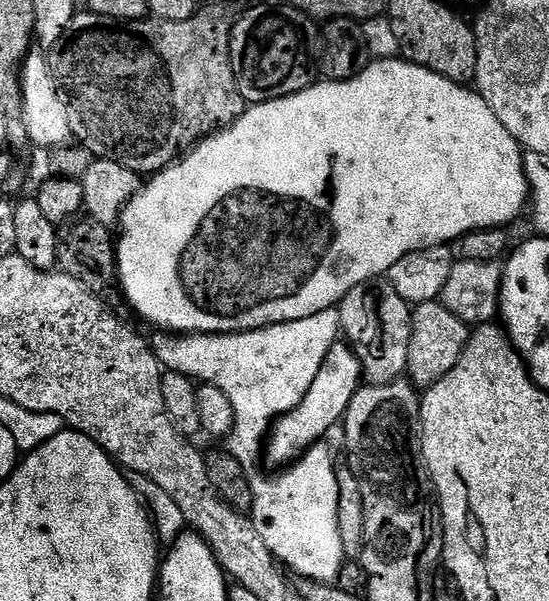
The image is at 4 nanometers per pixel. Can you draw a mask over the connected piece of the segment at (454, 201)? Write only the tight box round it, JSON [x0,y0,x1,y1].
[116,57,530,335]

